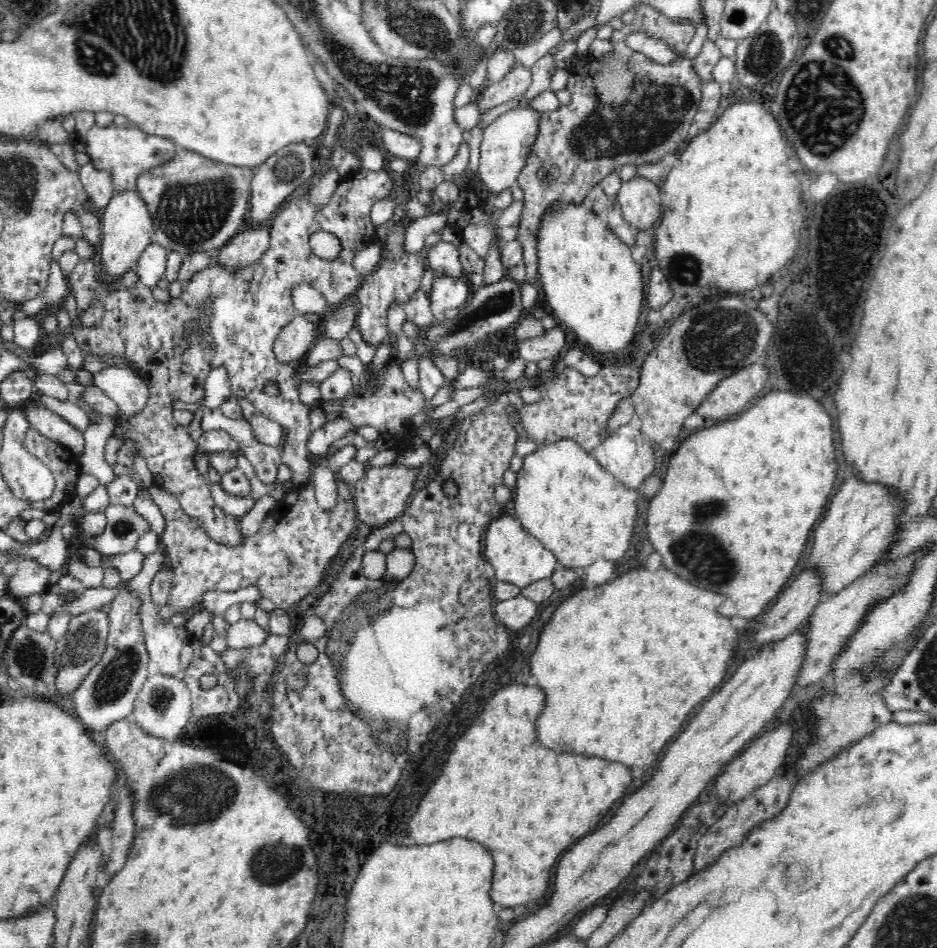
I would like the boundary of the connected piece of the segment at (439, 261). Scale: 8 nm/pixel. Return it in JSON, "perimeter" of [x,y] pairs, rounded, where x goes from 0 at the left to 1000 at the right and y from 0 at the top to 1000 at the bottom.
{"perimeter":[[[469,254],[456,264],[454,270],[456,280],[471,291],[492,294],[497,291],[491,276],[489,261],[480,255]]]}

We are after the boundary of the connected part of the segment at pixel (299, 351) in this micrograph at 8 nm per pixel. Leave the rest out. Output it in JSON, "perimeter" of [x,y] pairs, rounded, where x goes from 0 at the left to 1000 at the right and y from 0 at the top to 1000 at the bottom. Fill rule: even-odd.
{"perimeter":[[[316,332],[301,345],[292,361],[292,372],[301,382],[321,382],[335,361],[335,341]]]}

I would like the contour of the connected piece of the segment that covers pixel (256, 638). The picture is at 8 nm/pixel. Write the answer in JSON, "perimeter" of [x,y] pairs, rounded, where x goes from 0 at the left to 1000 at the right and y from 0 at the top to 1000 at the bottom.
{"perimeter":[[[256,653],[252,658],[241,660],[242,684],[260,685],[284,677],[288,671],[287,661],[280,661],[272,654]]]}

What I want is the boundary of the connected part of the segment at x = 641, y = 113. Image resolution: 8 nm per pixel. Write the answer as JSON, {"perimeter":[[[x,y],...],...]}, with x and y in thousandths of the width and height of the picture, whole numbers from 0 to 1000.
{"perimeter":[[[685,3],[678,11],[679,17],[673,25],[667,25],[662,32],[654,32],[650,41],[651,53],[636,63],[630,76],[625,76],[625,84],[608,80],[604,84],[604,93],[610,102],[608,110],[600,110],[589,118],[578,118],[573,129],[572,146],[566,154],[561,171],[551,185],[551,194],[559,201],[557,228],[554,236],[553,253],[558,262],[558,274],[561,280],[562,293],[567,300],[573,294],[573,270],[571,270],[571,241],[587,216],[596,212],[621,214],[628,201],[644,190],[649,184],[661,179],[667,173],[698,173],[718,158],[727,158],[742,139],[739,131],[747,105],[750,88],[734,63],[731,69],[709,71],[694,60],[672,51],[666,39],[672,33],[689,31],[694,37],[707,40],[727,56],[739,44],[743,36],[743,27],[739,21],[721,21],[719,18],[698,9],[698,5]]]}

